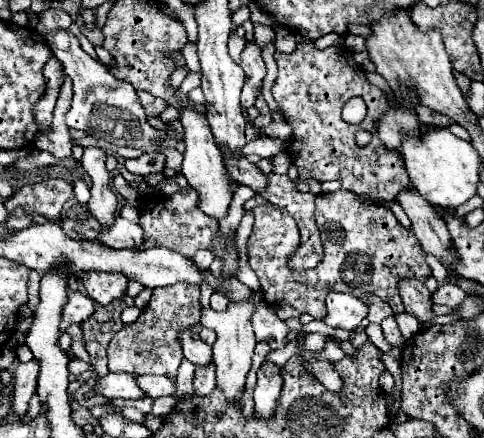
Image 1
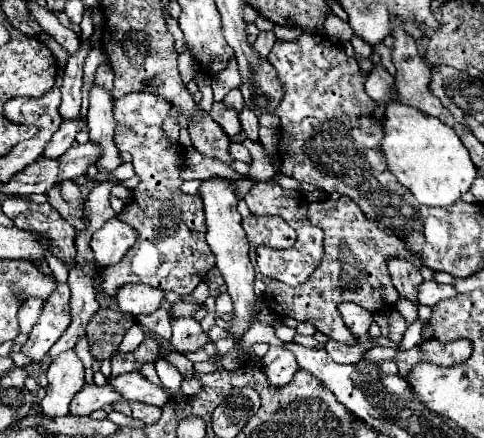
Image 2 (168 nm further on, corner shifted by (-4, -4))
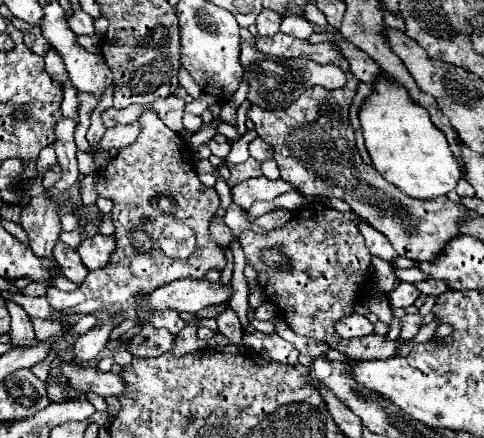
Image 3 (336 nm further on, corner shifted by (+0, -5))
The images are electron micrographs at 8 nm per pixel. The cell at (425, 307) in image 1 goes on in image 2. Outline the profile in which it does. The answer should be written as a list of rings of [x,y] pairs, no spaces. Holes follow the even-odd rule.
[[[388,257],[388,271],[392,277],[394,287],[398,289],[400,297],[410,299],[414,305],[418,305],[416,301],[416,289],[420,287],[420,283],[424,281],[418,267],[406,259],[400,257]],[[400,271],[400,273],[398,273]]]

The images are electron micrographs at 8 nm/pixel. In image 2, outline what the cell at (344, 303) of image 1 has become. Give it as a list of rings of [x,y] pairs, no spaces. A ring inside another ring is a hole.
[[[344,303],[340,305],[340,313],[342,313],[342,319],[346,323],[346,327],[356,335],[356,337],[362,337],[368,333],[370,325],[372,325],[372,313],[354,305],[354,303]]]

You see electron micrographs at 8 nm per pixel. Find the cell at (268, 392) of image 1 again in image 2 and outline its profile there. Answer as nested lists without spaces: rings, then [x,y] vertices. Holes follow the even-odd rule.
[[[270,347],[262,363],[272,387],[288,385],[288,381],[292,381],[294,373],[300,369],[296,355],[286,347]]]

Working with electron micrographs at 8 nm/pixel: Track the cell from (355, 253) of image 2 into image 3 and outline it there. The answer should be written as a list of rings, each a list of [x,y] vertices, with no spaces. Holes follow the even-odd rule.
[[[312,202],[300,208],[284,228],[268,234],[244,230],[238,240],[246,254],[246,262],[258,272],[258,282],[266,300],[278,308],[294,334],[322,340],[354,360],[384,360],[396,354],[396,341],[374,333],[346,340],[338,338],[334,328],[340,318],[354,312],[354,304],[362,288],[366,286],[370,290],[372,254],[364,246],[364,238],[358,230],[360,222],[362,218],[358,218],[352,210],[340,212],[322,202]],[[262,248],[280,248],[284,254],[288,254],[292,268],[278,270],[264,266],[260,260]]]

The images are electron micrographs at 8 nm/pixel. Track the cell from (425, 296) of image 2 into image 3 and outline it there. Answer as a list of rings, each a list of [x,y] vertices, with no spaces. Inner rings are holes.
[[[400,282],[400,286],[398,286],[394,292],[390,292],[388,300],[390,300],[390,304],[392,304],[394,308],[406,308],[406,306],[414,304],[418,296],[420,296],[420,290],[418,290],[414,284]]]

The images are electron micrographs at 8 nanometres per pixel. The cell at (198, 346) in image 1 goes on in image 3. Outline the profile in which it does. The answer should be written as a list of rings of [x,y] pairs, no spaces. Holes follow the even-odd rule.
[[[140,308],[138,316],[140,316],[140,320],[150,320],[156,328],[166,328],[174,336],[178,336],[180,330],[186,326],[186,322],[180,318],[180,314],[176,310],[162,310],[162,312],[148,314],[144,308]]]

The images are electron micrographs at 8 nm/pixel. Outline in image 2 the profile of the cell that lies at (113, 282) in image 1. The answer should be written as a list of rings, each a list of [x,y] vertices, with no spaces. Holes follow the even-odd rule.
[[[124,285],[116,295],[116,303],[120,311],[132,315],[150,315],[160,309],[164,299],[164,291],[150,287],[150,285]]]

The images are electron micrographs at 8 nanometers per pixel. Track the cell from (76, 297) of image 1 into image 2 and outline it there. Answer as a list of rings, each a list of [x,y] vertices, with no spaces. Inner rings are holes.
[[[56,283],[56,289],[46,299],[42,313],[28,333],[28,341],[22,345],[22,353],[32,361],[44,361],[48,357],[50,347],[60,339],[60,335],[70,325],[70,309],[68,309],[68,285]]]

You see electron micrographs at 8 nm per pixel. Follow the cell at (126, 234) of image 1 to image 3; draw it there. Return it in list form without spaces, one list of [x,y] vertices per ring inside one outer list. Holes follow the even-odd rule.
[[[96,234],[94,238],[88,238],[82,242],[82,246],[76,250],[88,270],[98,270],[104,268],[110,262],[112,252],[116,250],[116,238],[114,236],[104,236]]]

